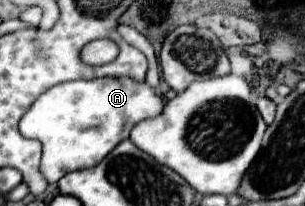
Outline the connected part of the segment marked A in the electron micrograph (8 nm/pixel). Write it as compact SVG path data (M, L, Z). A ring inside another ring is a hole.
M127 76L63 82L37 98L21 118L19 132L43 144L41 172L49 184L55 184L73 170L99 164L121 140L129 138L137 122L159 116L161 108L165 108L165 102L157 88L151 88L147 82L129 80Z

